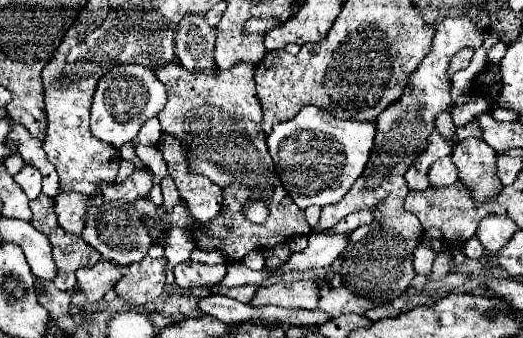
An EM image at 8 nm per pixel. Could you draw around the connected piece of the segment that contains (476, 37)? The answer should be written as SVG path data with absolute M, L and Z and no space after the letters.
M458 16L458 18L442 18L436 24L436 36L432 42L432 50L430 54L420 62L420 66L412 72L410 82L404 90L404 96L398 98L394 104L390 104L380 118L376 120L376 146L370 154L368 166L364 168L364 174L356 180L356 184L352 184L352 190L348 190L348 194L338 202L338 204L330 204L326 208L322 208L322 216L319 220L319 228L321 224L338 224L346 214L356 212L356 210L374 210L376 212L376 220L382 222L382 228L374 230L368 238L364 238L364 246L354 246L348 254L344 254L344 262L340 266L340 276L344 286L348 286L350 292L360 294L364 298L372 298L374 304L388 304L394 298L398 298L400 294L404 294L414 278L414 270L412 270L412 250L416 248L416 244L420 244L420 236L422 236L422 226L418 222L418 218L414 214L408 214L404 210L404 198L408 194L408 186L404 182L404 172L410 168L410 164L418 158L420 152L424 152L424 148L428 146L428 136L434 130L434 120L436 114L450 110L450 80L448 80L448 62L452 60L452 56L462 50L462 48L480 48L482 46L482 32L480 28L468 18L468 16Z

